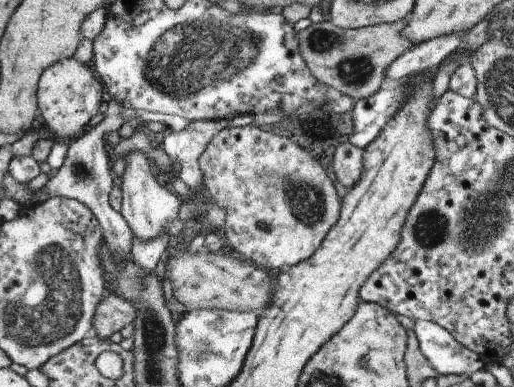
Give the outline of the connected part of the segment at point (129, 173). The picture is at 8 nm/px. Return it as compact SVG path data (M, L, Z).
M133 149L127 152L123 159L125 160L125 167L121 174L121 209L119 213L125 219L131 236L137 237L139 241L149 241L149 239L155 239L155 237L167 235L167 233L169 233L169 236L179 235L184 223L179 219L179 198L171 192L169 186L159 185L155 181L155 172L149 164L148 157L143 152Z

